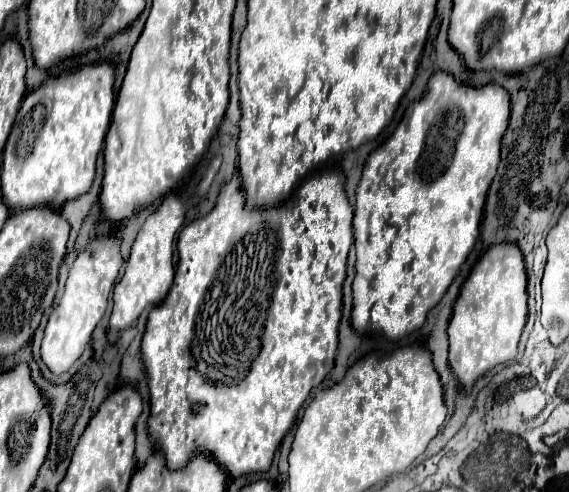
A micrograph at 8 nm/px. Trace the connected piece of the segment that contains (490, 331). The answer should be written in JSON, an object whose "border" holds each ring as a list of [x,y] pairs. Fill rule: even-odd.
{"border":[[[508,242],[492,246],[472,268],[470,276],[462,284],[448,326],[448,338],[450,338],[448,362],[466,392],[470,392],[476,380],[484,376],[488,370],[506,360],[516,358],[520,334],[528,318],[526,284],[528,282],[522,252],[516,244]]]}

